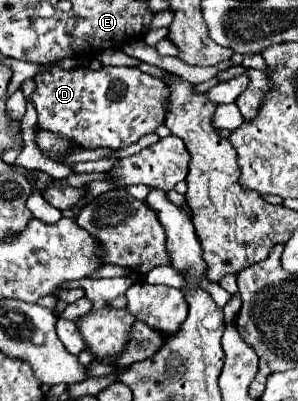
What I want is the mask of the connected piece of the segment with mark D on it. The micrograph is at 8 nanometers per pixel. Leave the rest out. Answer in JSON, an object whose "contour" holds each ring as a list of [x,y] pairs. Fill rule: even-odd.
{"contour":[[[56,64],[48,66],[46,70],[32,76],[36,82],[36,90],[30,96],[30,102],[34,104],[38,112],[38,130],[48,130],[54,134],[62,134],[70,142],[74,142],[78,148],[124,148],[134,144],[142,134],[154,132],[160,124],[164,124],[166,118],[166,98],[168,88],[164,80],[154,78],[150,74],[140,72],[138,68],[110,68],[104,66],[100,70],[90,68],[72,68],[64,70]]]}

